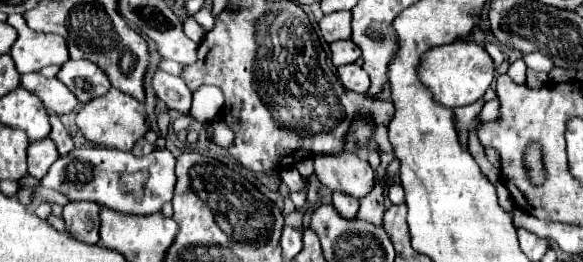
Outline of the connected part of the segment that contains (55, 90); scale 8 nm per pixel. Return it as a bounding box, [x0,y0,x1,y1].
[20,73,78,115]

